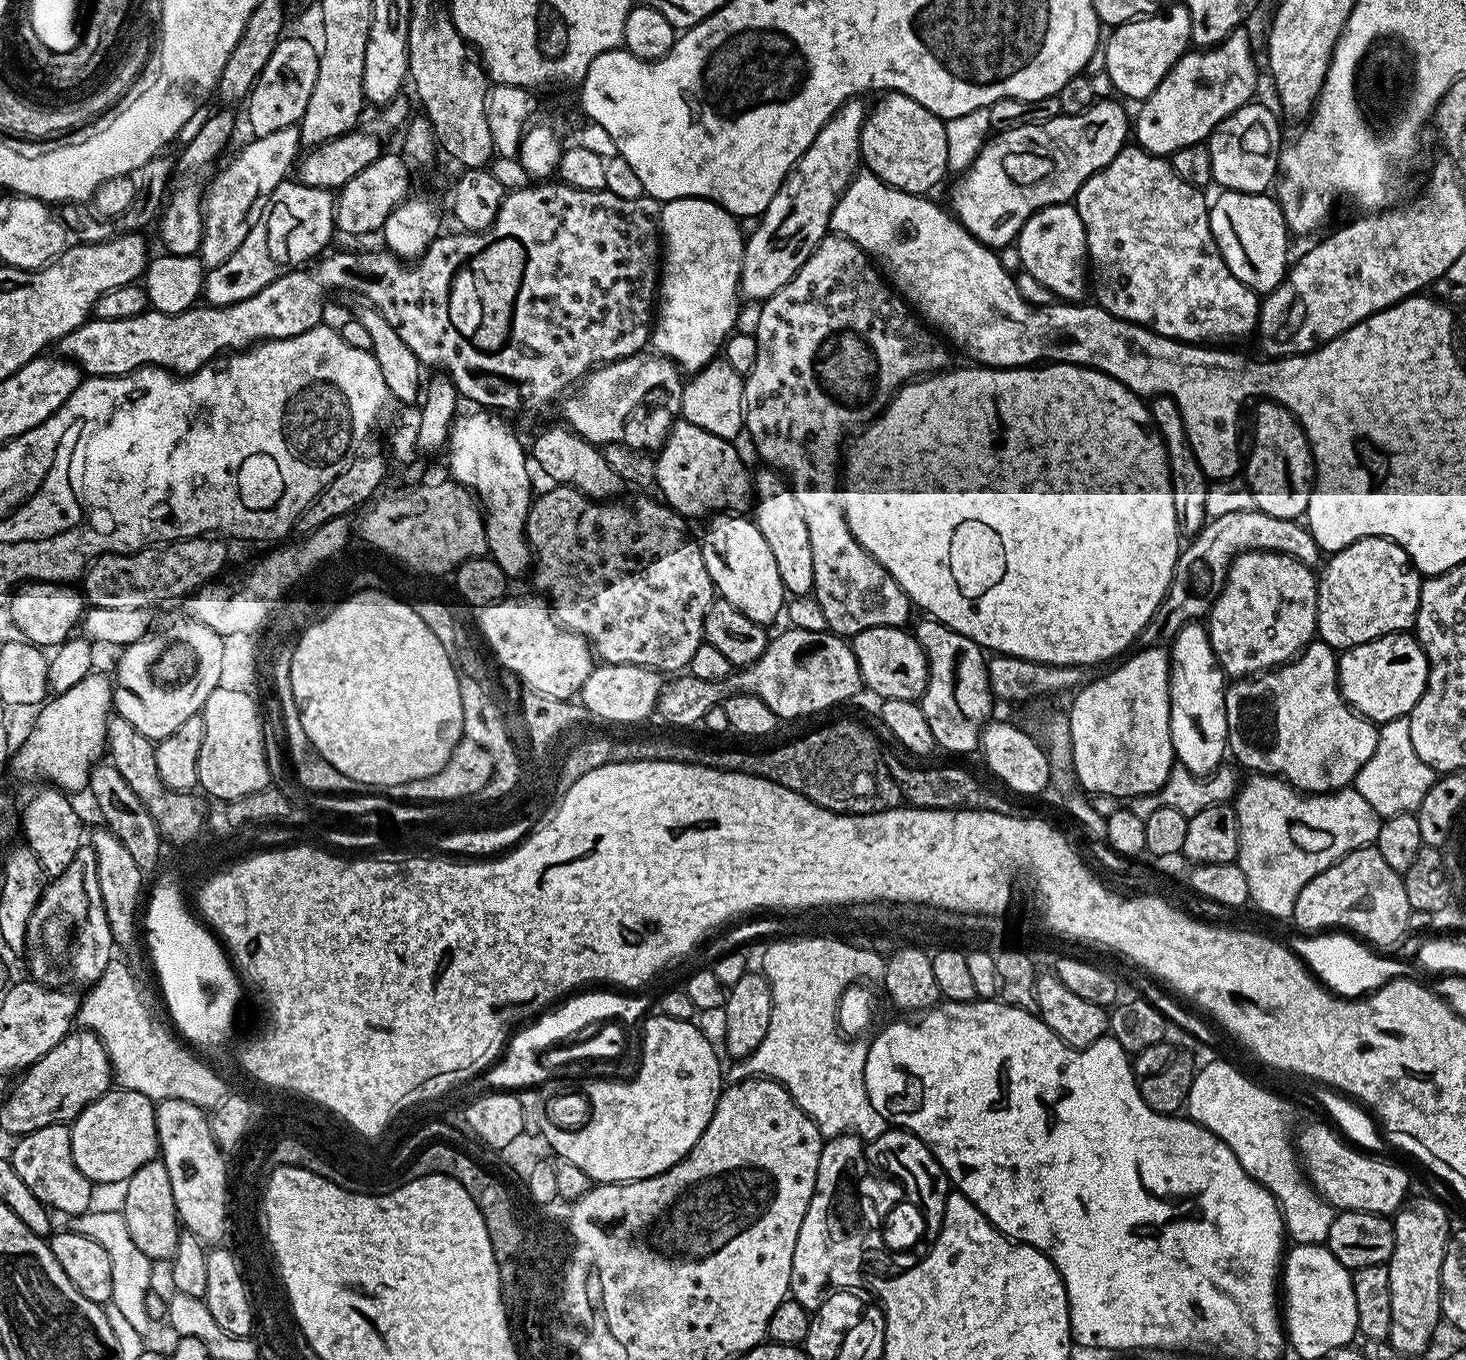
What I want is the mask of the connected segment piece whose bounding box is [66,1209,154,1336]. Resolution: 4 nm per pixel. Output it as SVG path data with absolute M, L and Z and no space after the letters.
M89 1210L80 1216L72 1216L67 1219L67 1231L82 1234L94 1238L96 1242L110 1255L113 1271L113 1289L111 1303L125 1315L125 1319L133 1325L134 1330L140 1335L147 1335L152 1319L146 1310L145 1300L151 1291L153 1261L146 1258L142 1250L134 1245L130 1232L126 1227L126 1220L121 1211L114 1210Z

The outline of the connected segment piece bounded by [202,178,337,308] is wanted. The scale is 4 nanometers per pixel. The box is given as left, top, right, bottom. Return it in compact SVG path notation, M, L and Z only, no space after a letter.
M296 178L282 181L274 194L270 194L258 222L254 222L250 234L246 234L242 246L217 268L207 269L203 299L221 308L258 294L262 286L270 286L279 276L307 265L304 264L307 260L315 261L315 256L331 242L332 232L336 231L336 196L329 189L306 186Z

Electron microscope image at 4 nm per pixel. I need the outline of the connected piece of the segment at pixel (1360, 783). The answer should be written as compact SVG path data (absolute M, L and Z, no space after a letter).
M1406 718L1391 720L1379 725L1380 737L1378 746L1374 746L1374 754L1370 754L1370 762L1358 770L1354 787L1370 806L1382 818L1402 814L1403 812L1415 812L1422 806L1422 798L1426 798L1426 790L1430 790L1434 773L1432 767L1414 750L1414 742L1410 742L1410 722Z

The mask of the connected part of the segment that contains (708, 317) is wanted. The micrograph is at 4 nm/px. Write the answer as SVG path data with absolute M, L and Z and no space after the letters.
M687 196L677 200L663 201L658 221L658 235L662 241L662 259L658 264L658 307L654 312L654 323L650 337L650 348L655 355L665 356L672 361L677 369L684 374L701 372L712 360L717 359L716 352L725 347L726 341L733 335L736 326L736 316L740 313L742 297L740 290L740 271L742 270L742 258L744 257L745 233L740 231L740 220L728 212L721 204L715 204L713 200L703 200L700 196Z

